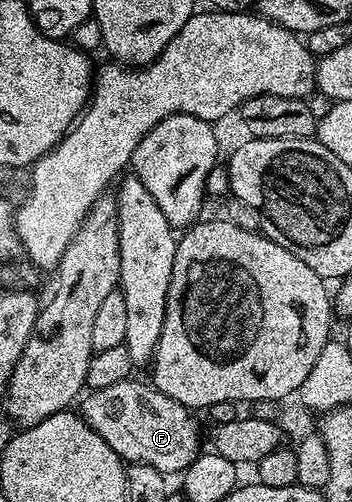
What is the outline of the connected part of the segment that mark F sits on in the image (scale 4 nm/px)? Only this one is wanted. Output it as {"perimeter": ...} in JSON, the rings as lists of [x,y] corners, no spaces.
{"perimeter":[[[131,378],[124,382],[116,382],[116,386],[104,386],[104,390],[93,390],[89,394],[83,395],[80,400],[80,415],[85,420],[88,427],[96,430],[108,446],[127,465],[143,464],[152,466],[152,470],[160,470],[162,475],[170,478],[172,474],[181,474],[186,471],[188,466],[203,451],[202,428],[198,425],[198,420],[191,409],[186,408],[180,402],[168,398],[159,388],[154,387],[153,383],[146,382],[141,384],[137,378]]]}

